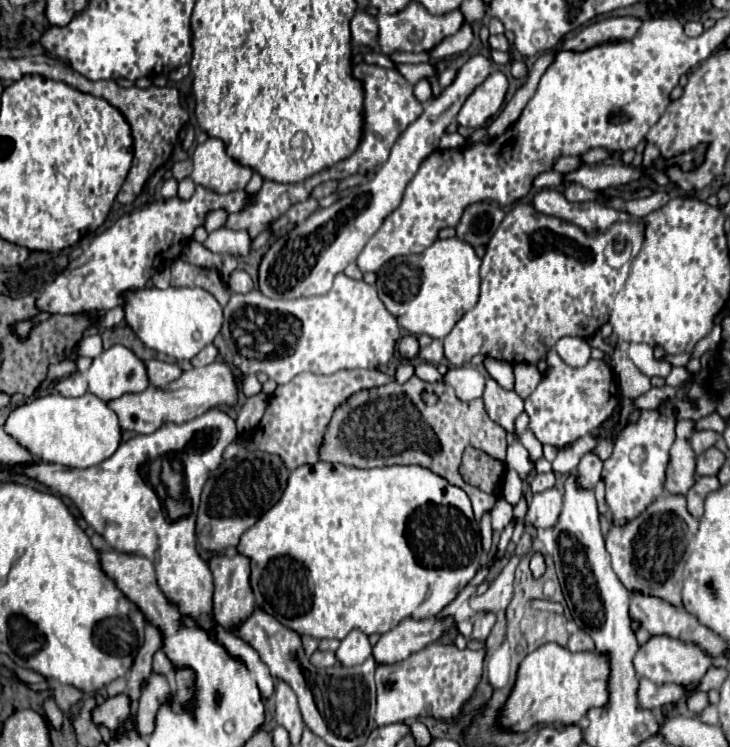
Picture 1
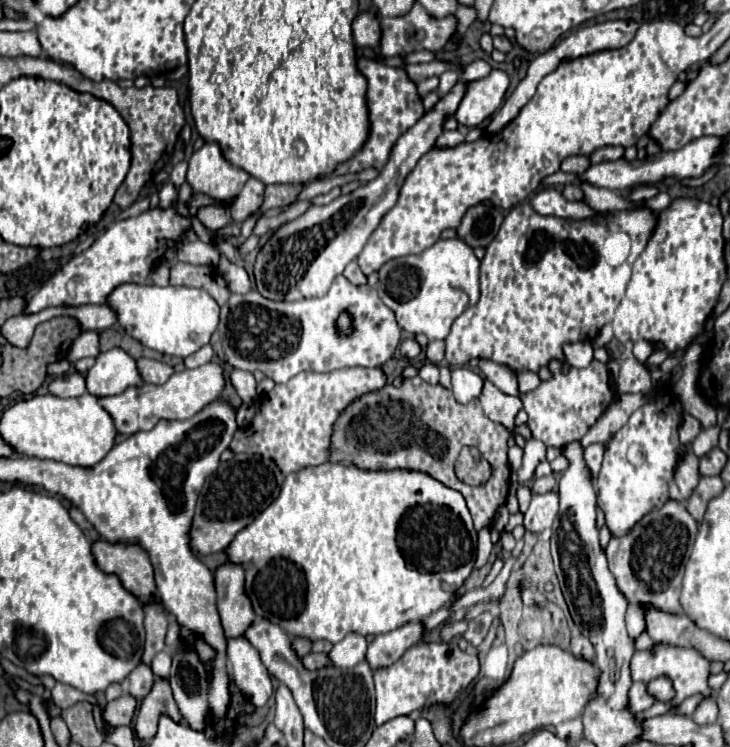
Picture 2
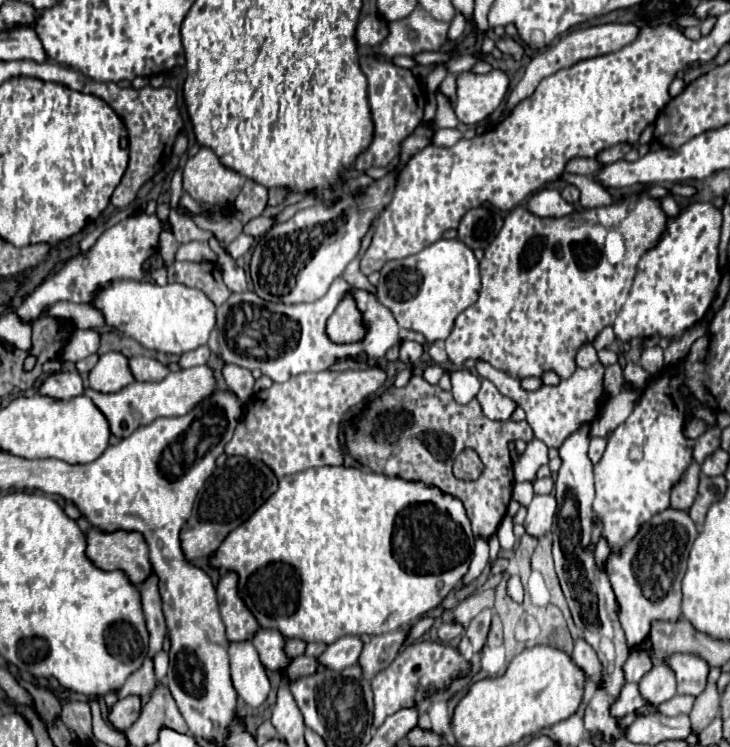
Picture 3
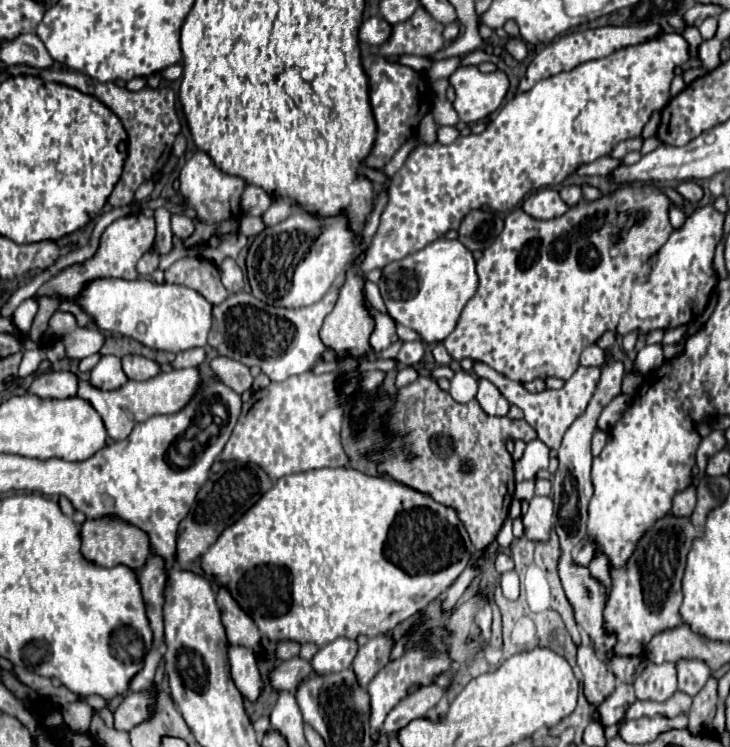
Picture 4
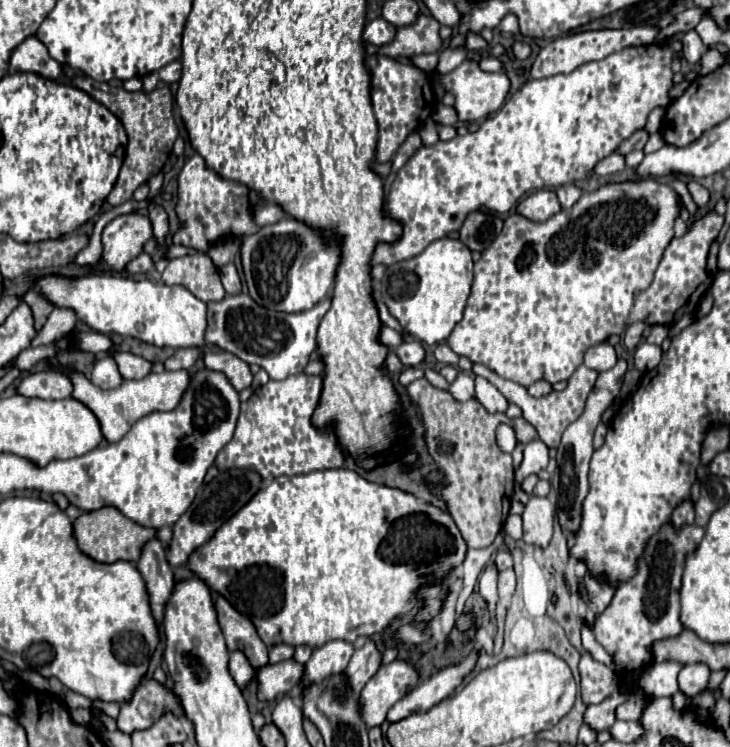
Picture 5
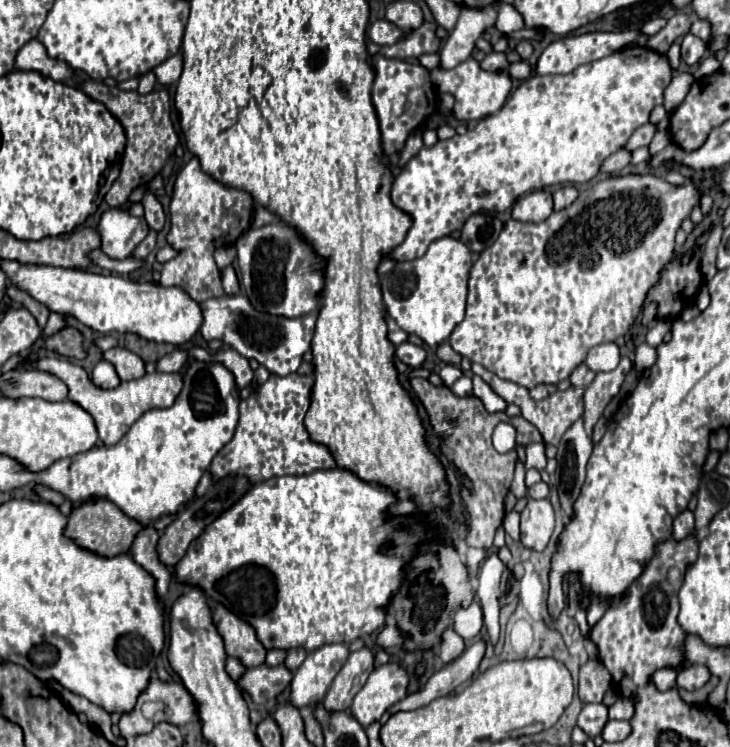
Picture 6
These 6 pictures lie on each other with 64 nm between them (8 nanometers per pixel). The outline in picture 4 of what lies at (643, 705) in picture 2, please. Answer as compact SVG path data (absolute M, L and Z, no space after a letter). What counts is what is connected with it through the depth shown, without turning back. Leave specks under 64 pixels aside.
M618 684L616 690L600 704L596 706L596 712L600 716L598 724L600 726L614 726L622 720L624 710L636 700L634 696L634 686L632 684Z

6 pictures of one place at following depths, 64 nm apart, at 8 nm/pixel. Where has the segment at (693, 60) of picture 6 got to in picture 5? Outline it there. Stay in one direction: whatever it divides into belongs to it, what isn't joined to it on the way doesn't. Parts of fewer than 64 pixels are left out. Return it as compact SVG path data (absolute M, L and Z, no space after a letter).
M692 30L692 32L686 32L682 36L682 56L690 62L690 64L696 64L700 60L700 56L706 52L706 46L702 44L700 36Z

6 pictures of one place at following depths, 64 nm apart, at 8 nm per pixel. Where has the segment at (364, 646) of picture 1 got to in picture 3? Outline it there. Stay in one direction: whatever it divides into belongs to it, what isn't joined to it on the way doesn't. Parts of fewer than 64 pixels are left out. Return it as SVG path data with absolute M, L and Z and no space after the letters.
M344 636L330 644L320 656L318 664L330 670L344 670L348 666L354 666L358 662L358 656L362 652L362 642L358 636Z

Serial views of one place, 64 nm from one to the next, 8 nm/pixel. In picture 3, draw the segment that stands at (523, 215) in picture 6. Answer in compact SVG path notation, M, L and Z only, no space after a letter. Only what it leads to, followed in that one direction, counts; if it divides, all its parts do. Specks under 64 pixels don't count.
M544 188L536 194L532 194L528 198L526 208L536 216L552 216L552 218L560 218L560 216L566 216L572 212L572 206L554 188Z

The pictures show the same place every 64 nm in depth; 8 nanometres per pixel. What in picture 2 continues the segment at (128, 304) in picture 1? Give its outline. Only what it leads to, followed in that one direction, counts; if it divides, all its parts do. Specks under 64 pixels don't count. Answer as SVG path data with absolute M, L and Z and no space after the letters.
M120 284L106 298L106 306L116 312L118 324L146 348L162 354L186 358L210 342L218 326L220 306L208 292L188 286L150 286L150 284Z

